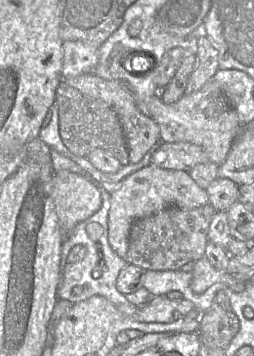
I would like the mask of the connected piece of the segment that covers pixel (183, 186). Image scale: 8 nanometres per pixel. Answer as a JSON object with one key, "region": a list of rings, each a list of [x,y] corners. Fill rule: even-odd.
{"region":[[[149,164],[125,177],[119,188],[111,193],[108,210],[108,242],[113,251],[126,260],[129,233],[132,224],[141,218],[156,214],[170,206],[191,210],[209,203],[208,195],[188,172],[170,170]]]}

